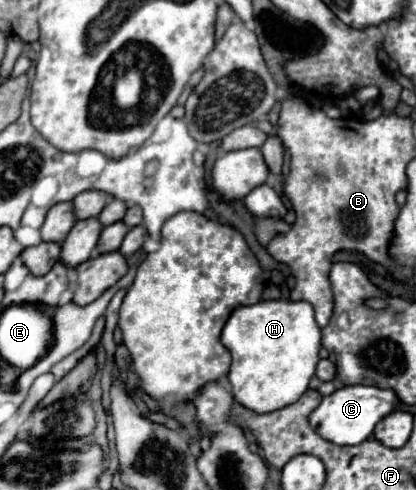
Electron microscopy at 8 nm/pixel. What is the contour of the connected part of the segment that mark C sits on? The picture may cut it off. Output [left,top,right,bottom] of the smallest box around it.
[310,385,400,445]

